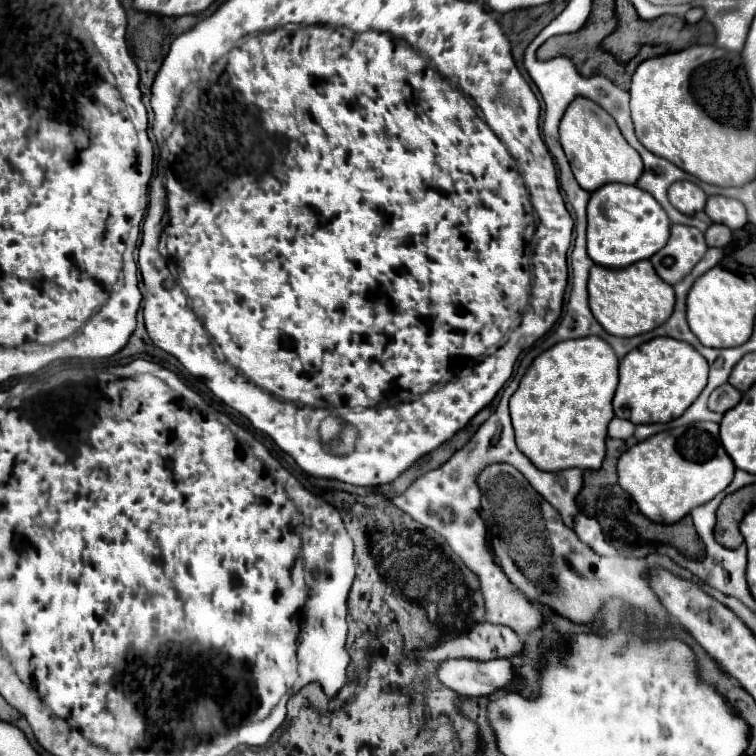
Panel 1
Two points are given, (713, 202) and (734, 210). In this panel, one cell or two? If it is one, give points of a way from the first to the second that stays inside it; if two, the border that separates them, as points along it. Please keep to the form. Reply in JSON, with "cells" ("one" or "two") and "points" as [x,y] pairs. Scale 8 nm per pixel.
{"cells":"one","points":[[722,202]]}

